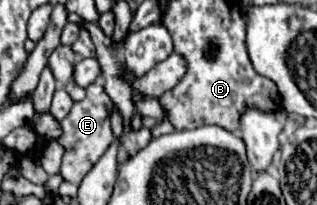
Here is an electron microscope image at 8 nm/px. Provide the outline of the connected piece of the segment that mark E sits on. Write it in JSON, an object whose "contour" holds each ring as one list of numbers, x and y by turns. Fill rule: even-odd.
{"contour":[[93,82,87,86,87,96,71,106,71,112,59,122,63,134,57,138,57,142,63,146,63,162,61,162,61,176,67,182,79,184,83,176,93,168,93,164,103,156,103,152,109,148,111,140,115,138,111,132,109,116,111,116,111,98,107,96,101,82]]}

